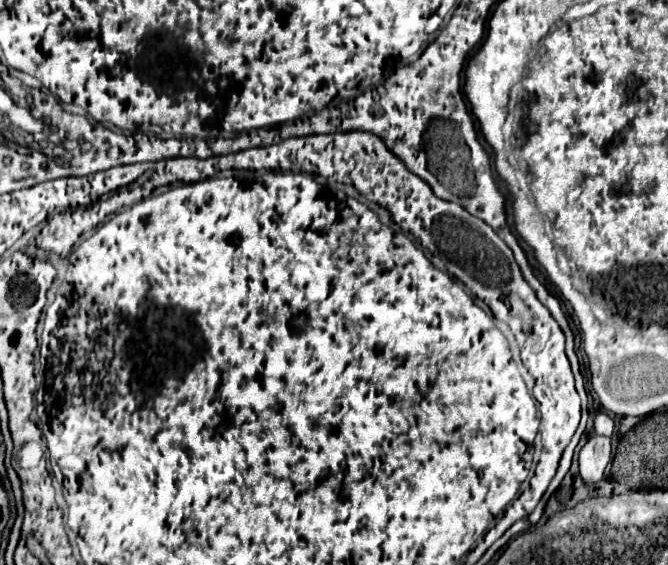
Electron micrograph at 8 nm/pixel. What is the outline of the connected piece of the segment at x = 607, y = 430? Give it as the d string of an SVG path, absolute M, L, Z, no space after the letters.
M606 413L596 415L594 427L596 427L596 433L600 433L604 437L612 437L612 433L614 433L614 421Z

